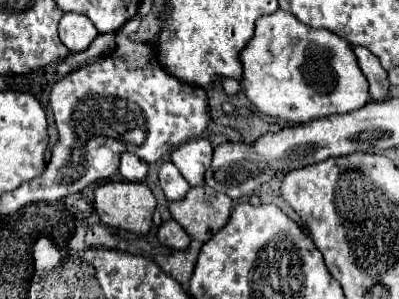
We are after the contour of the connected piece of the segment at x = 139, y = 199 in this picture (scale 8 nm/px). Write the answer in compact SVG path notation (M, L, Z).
M108 181L94 189L94 209L102 223L132 233L148 233L156 199L144 183Z

